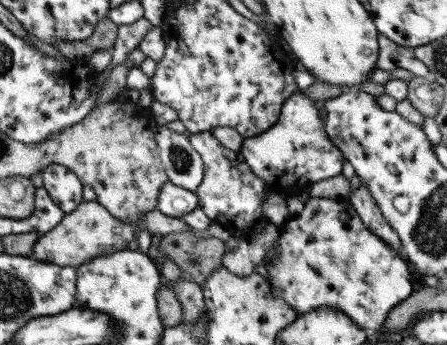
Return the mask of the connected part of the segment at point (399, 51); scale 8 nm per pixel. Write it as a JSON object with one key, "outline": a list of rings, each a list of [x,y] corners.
{"outline":[[[381,34],[378,35],[378,46],[377,68],[391,72],[393,69],[401,67],[401,69],[411,71],[415,78],[424,78],[427,73],[430,73],[427,66],[414,56],[413,47],[397,45]]]}

